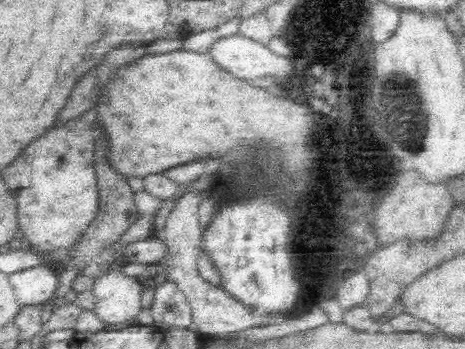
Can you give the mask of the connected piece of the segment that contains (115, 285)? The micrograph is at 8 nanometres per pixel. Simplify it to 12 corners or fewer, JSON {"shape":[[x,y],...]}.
{"shape":[[114,261],[93,279],[95,312],[127,321],[142,310],[139,278]]}

